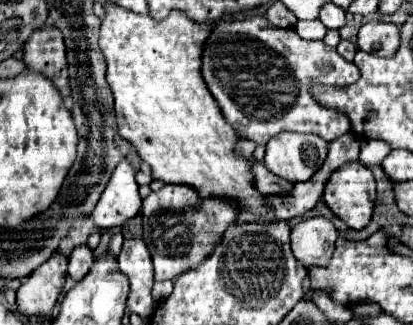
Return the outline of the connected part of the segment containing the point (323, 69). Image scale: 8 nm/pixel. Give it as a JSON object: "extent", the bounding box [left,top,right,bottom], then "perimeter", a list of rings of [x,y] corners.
{"extent":[201,17,359,145],"perimeter":[[[265,17],[217,21],[205,41],[201,63],[207,89],[241,139],[265,145],[281,131],[299,131],[333,141],[351,131],[343,113],[321,107],[309,95],[311,79],[331,85],[351,85],[359,79],[359,69],[323,41],[307,41],[291,27],[273,27]]]}

